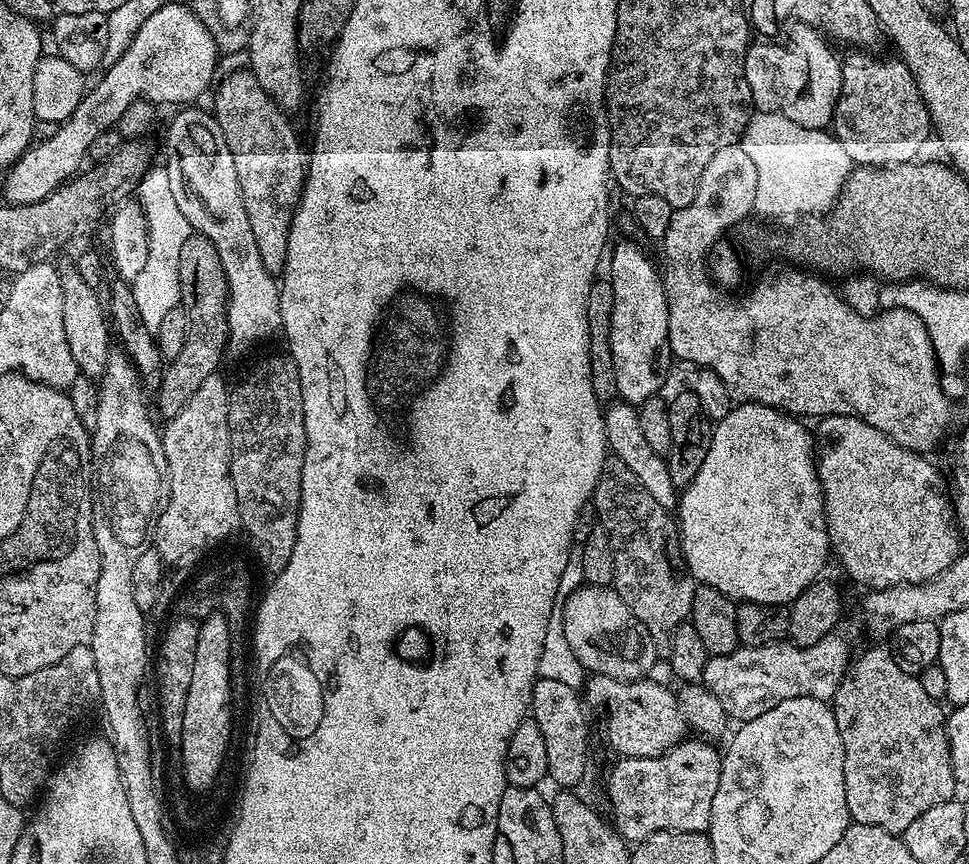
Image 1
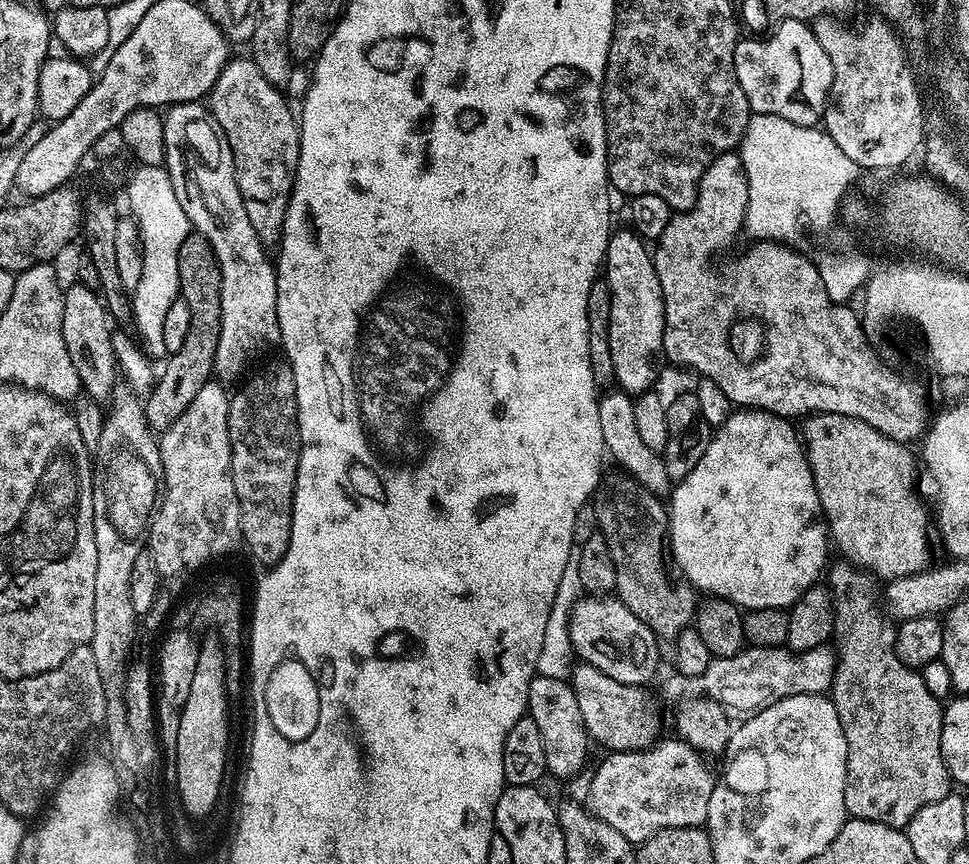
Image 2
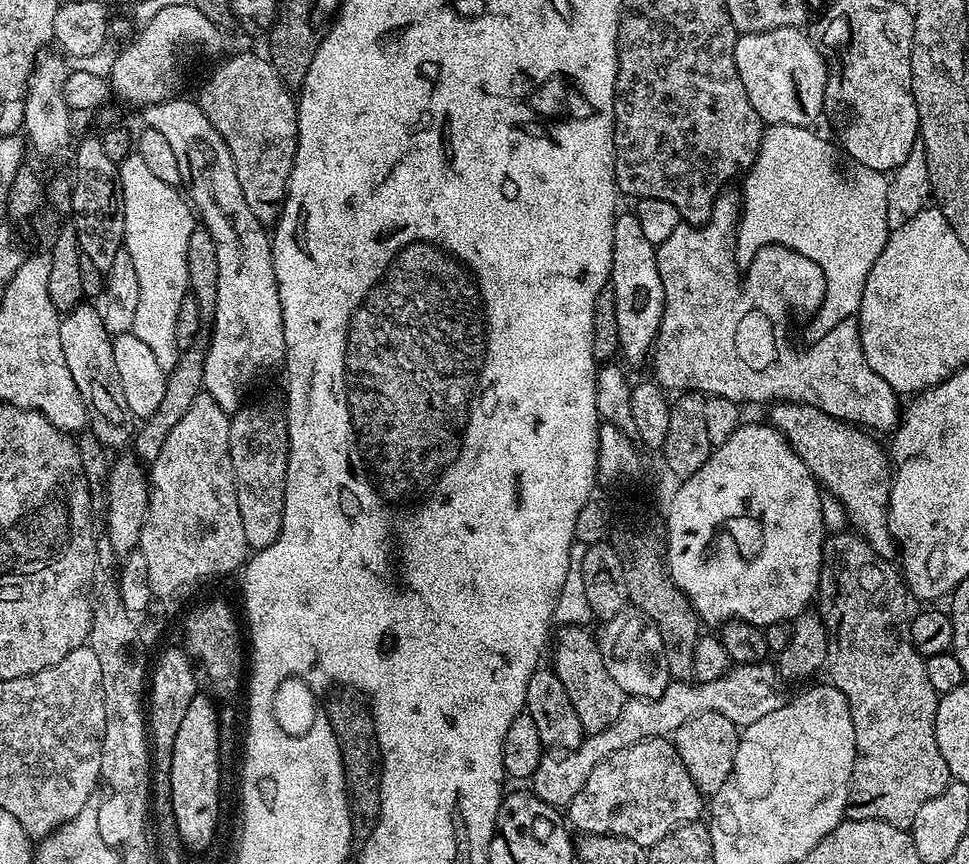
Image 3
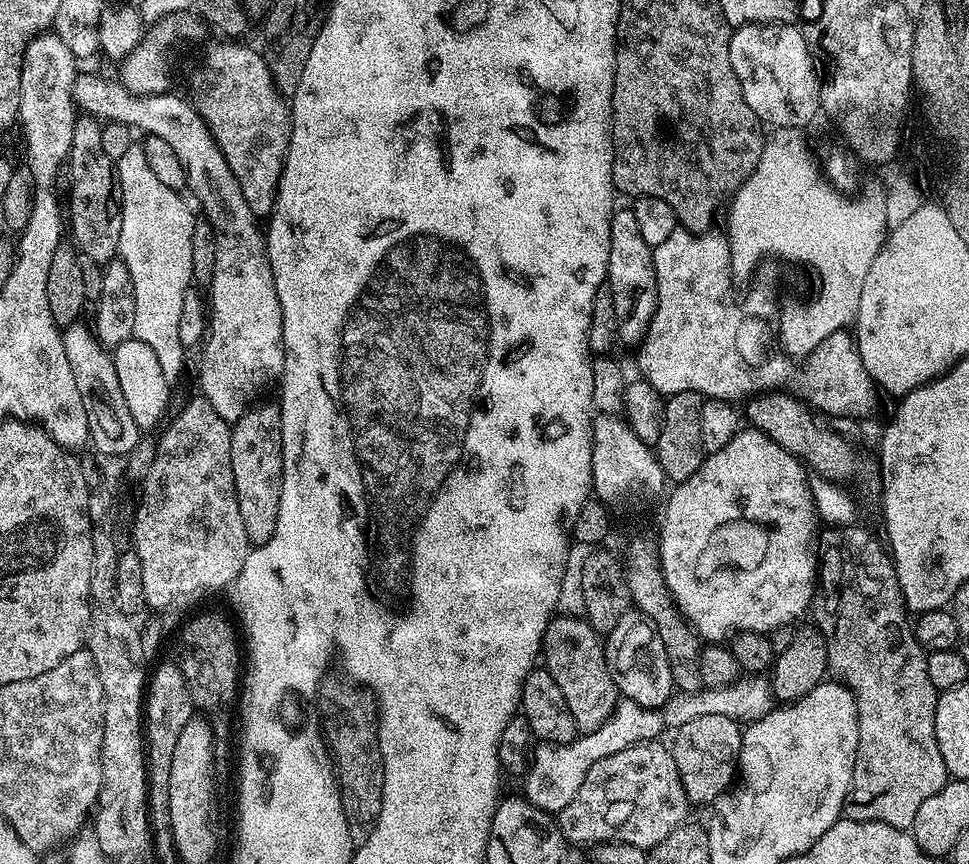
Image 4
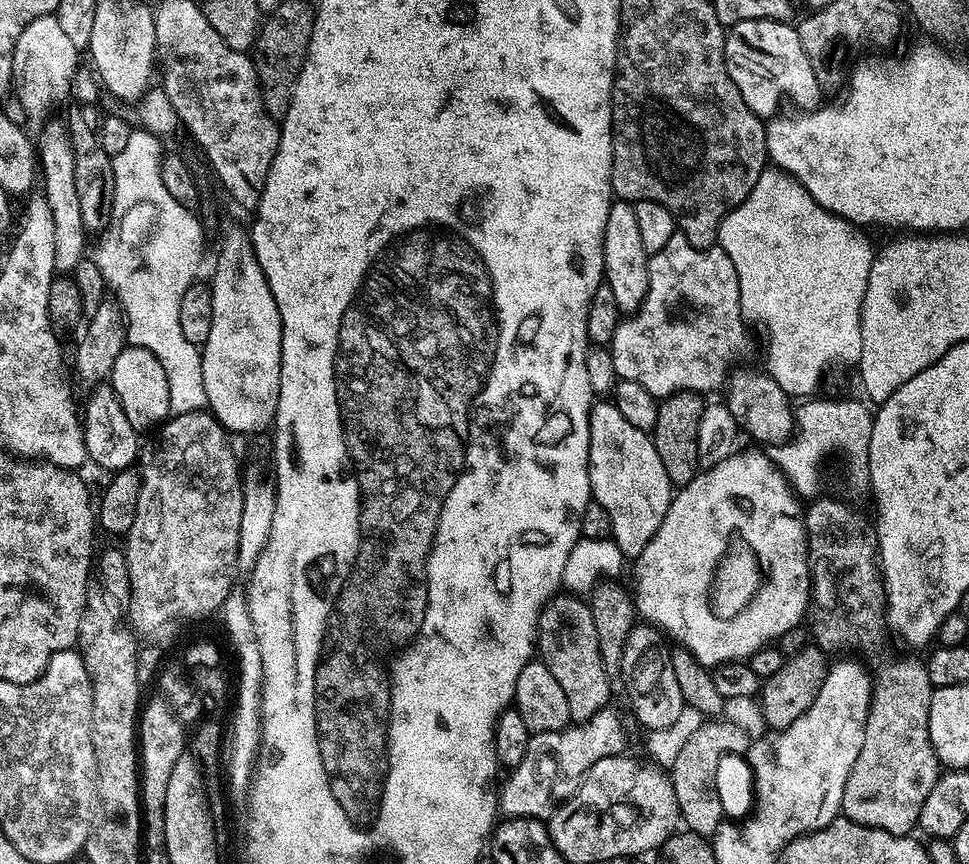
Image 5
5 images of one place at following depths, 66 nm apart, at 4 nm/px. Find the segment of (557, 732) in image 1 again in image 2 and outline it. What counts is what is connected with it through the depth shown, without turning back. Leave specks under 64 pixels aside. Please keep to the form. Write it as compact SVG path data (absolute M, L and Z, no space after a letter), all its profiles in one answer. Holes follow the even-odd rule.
M539 674L533 676L528 684L527 715L534 718L542 733L542 746L546 750L546 766L551 775L572 776L580 771L588 760L590 739L583 725L578 701L568 680L546 678Z

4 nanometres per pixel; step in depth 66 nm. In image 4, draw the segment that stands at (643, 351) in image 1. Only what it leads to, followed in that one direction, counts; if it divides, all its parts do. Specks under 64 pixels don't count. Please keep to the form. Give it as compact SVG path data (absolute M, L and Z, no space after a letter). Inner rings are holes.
M617 207L610 222L610 262L606 281L614 298L614 310L620 319L620 340L635 343L643 337L648 323L654 318L658 290L654 274L652 248L646 246L631 207Z

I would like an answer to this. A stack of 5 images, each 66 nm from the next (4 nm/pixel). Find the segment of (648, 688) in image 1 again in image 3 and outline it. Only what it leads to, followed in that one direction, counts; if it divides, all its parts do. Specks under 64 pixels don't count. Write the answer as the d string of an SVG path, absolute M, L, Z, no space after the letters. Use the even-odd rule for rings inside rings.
M567 625L561 627L560 632L558 630L555 633L552 640L552 651L554 650L552 669L565 687L585 733L592 735L600 733L616 720L621 713L624 693L614 678L611 678L610 672L606 670L597 639L593 635L591 637L583 628L585 627L581 625Z

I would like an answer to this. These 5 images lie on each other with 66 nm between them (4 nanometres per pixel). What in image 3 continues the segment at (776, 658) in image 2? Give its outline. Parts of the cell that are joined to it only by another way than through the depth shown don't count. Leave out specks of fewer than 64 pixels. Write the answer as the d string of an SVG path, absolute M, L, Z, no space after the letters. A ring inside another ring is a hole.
M768 662L737 664L729 667L727 674L722 678L714 678L714 682L672 680L666 686L663 694L656 700L645 696L628 696L623 701L621 713L618 714L616 720L606 726L600 733L585 735L584 741L571 750L545 751L544 756L538 762L538 770L534 770L534 774L530 777L531 792L538 798L542 798L542 802L546 802L552 808L560 810L567 806L574 798L574 794L578 794L578 790L582 790L582 786L586 786L586 778L590 778L590 770L594 770L594 766L598 762L602 762L607 756L618 750L626 750L626 746L636 744L640 740L671 737L678 730L678 726L682 726L682 722L686 722L692 716L697 716L703 712L713 712L730 718L730 722L734 722L738 726L758 722L758 718L766 718L766 714L782 707L786 699L785 693L780 693L782 684L778 679L777 669L773 665L771 668L770 665L771 663Z

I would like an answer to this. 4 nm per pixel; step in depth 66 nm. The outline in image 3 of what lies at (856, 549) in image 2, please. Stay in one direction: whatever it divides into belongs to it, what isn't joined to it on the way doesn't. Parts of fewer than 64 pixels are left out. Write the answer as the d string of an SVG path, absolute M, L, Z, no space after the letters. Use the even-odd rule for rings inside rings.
M776 402L768 410L767 419L772 427L780 429L788 439L788 445L802 458L816 483L827 495L829 492L838 503L844 504L844 512L853 524L849 525L879 556L891 557L894 539L888 531L888 495L892 489L892 470L889 453L880 449L876 441L879 439L809 404Z

